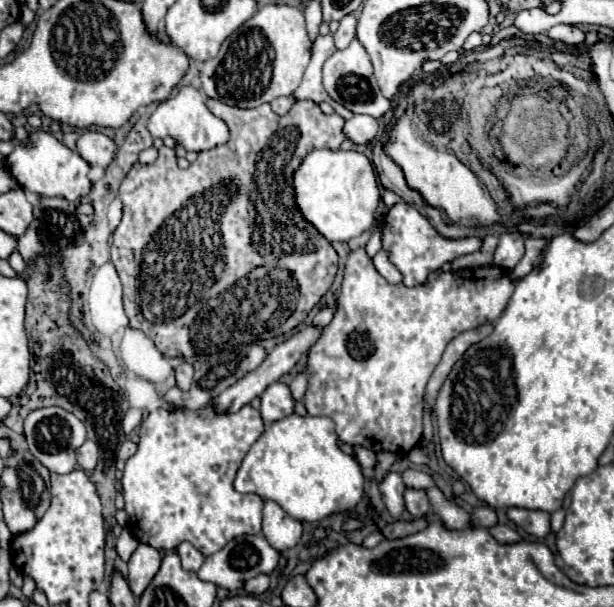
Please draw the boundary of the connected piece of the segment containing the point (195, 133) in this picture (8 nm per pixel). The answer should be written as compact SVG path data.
M190 85L182 87L176 95L172 95L170 99L162 101L156 107L156 111L148 119L148 131L152 133L152 137L160 137L160 139L164 139L166 135L172 135L182 143L186 151L196 151L196 153L218 147L228 141L226 123L208 111L204 103L204 95Z

